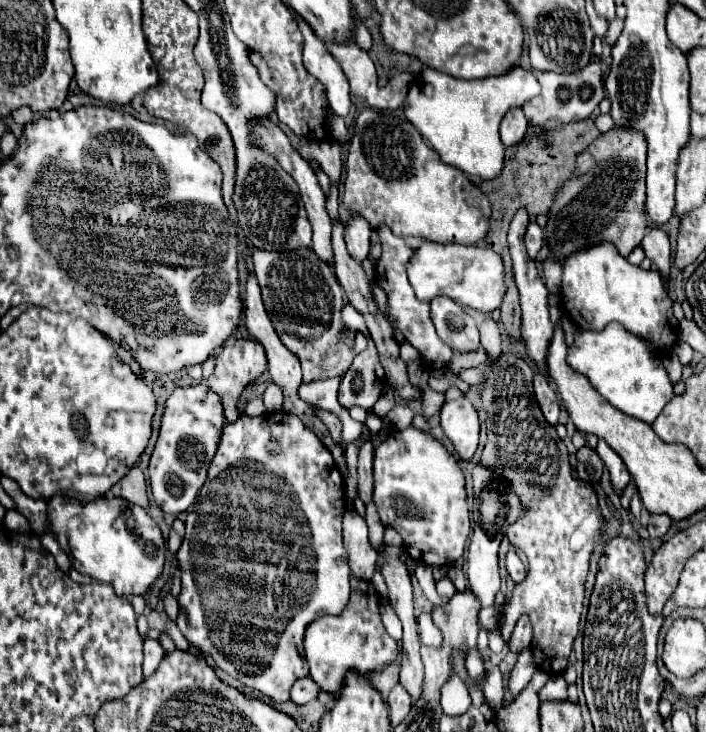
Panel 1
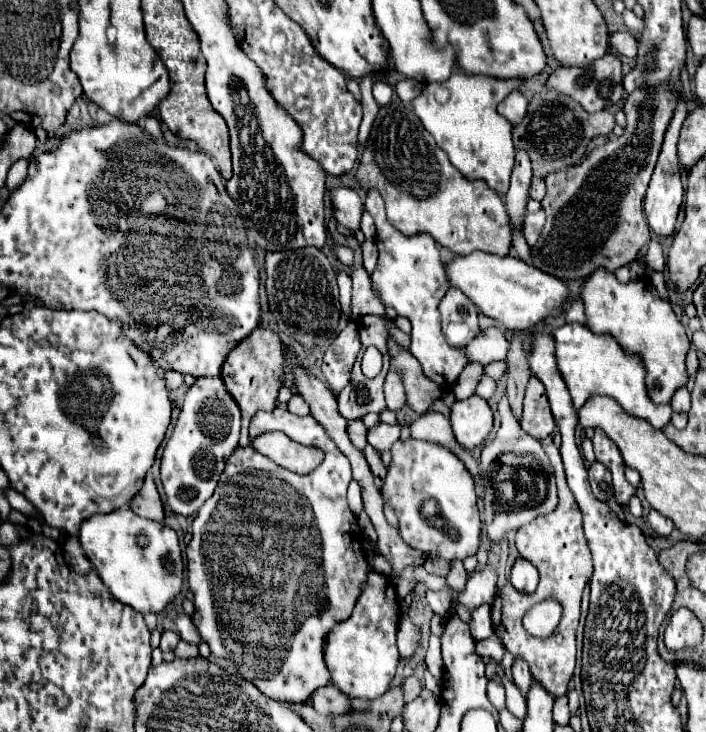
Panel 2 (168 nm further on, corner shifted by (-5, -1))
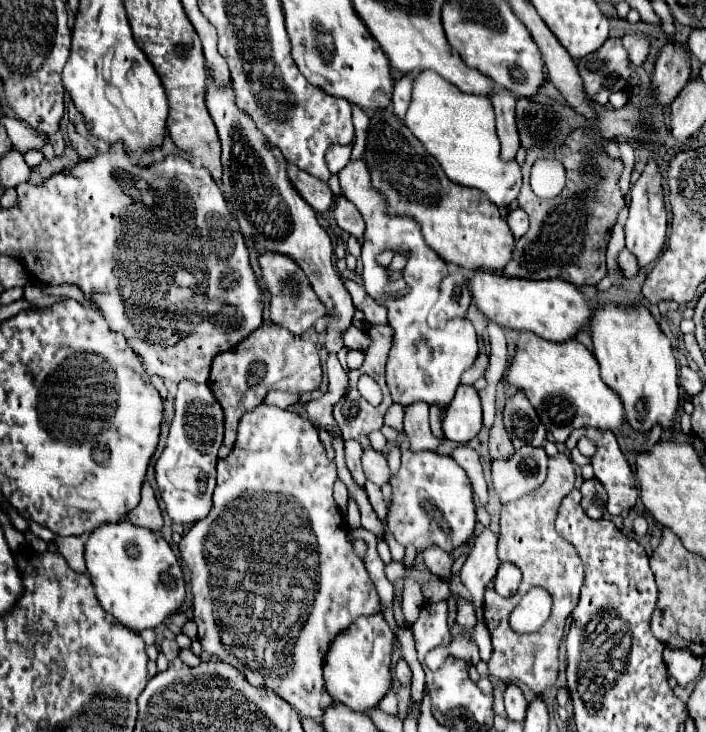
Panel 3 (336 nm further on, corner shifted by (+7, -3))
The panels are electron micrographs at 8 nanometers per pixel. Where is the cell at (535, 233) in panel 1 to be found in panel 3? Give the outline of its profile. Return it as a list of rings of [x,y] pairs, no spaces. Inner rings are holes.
[[[520,207],[514,209],[514,211],[510,211],[508,217],[506,217],[506,221],[508,221],[510,231],[512,231],[512,235],[514,235],[516,241],[528,231],[528,213],[524,209],[520,209]]]

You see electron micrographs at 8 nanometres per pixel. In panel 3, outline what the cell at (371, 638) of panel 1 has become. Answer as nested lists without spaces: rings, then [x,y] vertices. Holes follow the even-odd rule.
[[[382,613],[362,615],[348,629],[336,635],[324,661],[326,689],[334,701],[344,703],[354,711],[368,711],[378,705],[392,683],[392,637],[394,633]]]

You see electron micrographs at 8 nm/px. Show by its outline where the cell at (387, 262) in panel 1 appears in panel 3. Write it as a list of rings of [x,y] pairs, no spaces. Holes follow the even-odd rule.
[[[362,159],[350,161],[338,175],[346,199],[358,207],[366,223],[362,243],[364,289],[372,299],[376,299],[388,309],[388,323],[394,329],[394,345],[386,365],[386,383],[390,387],[392,399],[400,405],[426,401],[428,405],[440,403],[442,407],[448,407],[456,387],[460,385],[462,373],[470,369],[474,359],[478,357],[478,339],[472,323],[466,318],[452,319],[439,331],[430,329],[426,323],[428,311],[440,295],[440,283],[448,275],[446,261],[440,259],[424,243],[420,227],[412,217],[388,217],[386,201],[380,193],[370,187],[370,175]],[[388,249],[394,255],[402,255],[406,261],[402,269],[402,279],[408,285],[408,293],[402,297],[396,297],[386,291],[392,281],[392,271],[390,267],[384,267],[376,261],[376,257]]]

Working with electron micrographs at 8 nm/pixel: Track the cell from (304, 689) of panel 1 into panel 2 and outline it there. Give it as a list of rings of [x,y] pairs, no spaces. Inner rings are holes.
[[[326,685],[324,689],[316,691],[316,697],[312,697],[312,705],[322,715],[346,715],[352,713],[352,701],[346,693],[336,689],[334,685]]]

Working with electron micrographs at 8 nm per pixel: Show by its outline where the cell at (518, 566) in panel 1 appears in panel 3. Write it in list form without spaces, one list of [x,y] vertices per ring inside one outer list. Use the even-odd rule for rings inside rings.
[[[502,563],[494,577],[494,589],[502,597],[510,597],[518,591],[520,585],[520,569],[512,563]]]

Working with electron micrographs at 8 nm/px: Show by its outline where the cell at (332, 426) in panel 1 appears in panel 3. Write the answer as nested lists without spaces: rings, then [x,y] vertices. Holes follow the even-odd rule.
[[[346,441],[344,447],[346,447],[346,463],[348,469],[352,471],[352,477],[356,479],[358,485],[364,485],[366,475],[362,471],[362,445],[356,441]]]

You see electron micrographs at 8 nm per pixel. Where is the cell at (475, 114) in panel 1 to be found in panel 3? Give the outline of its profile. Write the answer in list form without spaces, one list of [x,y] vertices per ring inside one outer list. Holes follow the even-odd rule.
[[[422,71],[416,75],[414,81],[414,91],[412,91],[412,103],[406,113],[406,125],[408,129],[422,141],[422,145],[428,149],[430,155],[436,157],[444,173],[454,181],[464,187],[476,187],[488,195],[492,203],[496,203],[500,209],[510,205],[522,187],[522,173],[516,161],[512,163],[502,163],[500,161],[500,143],[496,137],[496,125],[494,125],[494,111],[490,109],[488,99],[480,95],[466,95],[460,89],[456,89],[452,83],[446,79],[440,79],[432,71]]]

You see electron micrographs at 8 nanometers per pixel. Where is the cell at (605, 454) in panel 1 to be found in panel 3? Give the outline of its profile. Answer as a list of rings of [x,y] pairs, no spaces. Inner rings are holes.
[[[580,427],[573,431],[569,438],[565,442],[565,446],[568,451],[571,451],[577,446],[577,442],[582,437],[588,437],[596,443],[596,453],[590,457],[590,465],[594,469],[594,475],[598,481],[602,481],[602,485],[606,487],[608,491],[608,503],[606,503],[606,511],[610,515],[620,515],[624,509],[632,509],[636,499],[638,499],[638,487],[636,487],[636,479],[634,479],[634,473],[632,469],[628,467],[624,455],[620,453],[620,447],[618,447],[618,441],[614,437],[612,431],[602,431],[602,429],[596,429],[596,427]]]

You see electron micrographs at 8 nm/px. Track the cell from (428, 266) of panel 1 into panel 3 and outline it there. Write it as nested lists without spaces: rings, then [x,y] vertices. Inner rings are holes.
[[[474,269],[468,279],[468,289],[472,291],[478,311],[482,311],[490,321],[514,331],[534,331],[548,341],[572,339],[588,325],[592,313],[592,305],[582,297],[576,285],[562,279],[508,279],[502,271]]]

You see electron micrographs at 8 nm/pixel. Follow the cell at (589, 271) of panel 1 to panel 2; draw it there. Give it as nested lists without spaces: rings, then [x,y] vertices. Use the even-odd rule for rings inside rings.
[[[598,269],[582,287],[582,301],[586,307],[586,325],[592,333],[598,335],[610,335],[616,339],[616,343],[624,349],[624,353],[628,355],[640,355],[644,369],[646,369],[646,389],[648,389],[648,397],[654,403],[670,403],[672,395],[680,389],[688,385],[688,371],[686,371],[686,353],[690,349],[690,339],[684,331],[684,327],[680,325],[680,321],[676,319],[670,301],[664,301],[658,297],[656,289],[652,285],[646,283],[646,279],[638,279],[638,281],[630,281],[628,285],[618,283],[618,279],[612,273],[604,273],[604,269]]]

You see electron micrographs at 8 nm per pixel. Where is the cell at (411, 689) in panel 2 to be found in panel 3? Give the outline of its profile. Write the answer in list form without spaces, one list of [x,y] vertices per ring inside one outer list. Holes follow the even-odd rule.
[[[398,661],[396,667],[394,667],[394,673],[396,673],[396,679],[402,683],[402,685],[408,685],[412,681],[412,671],[408,667],[406,661]]]

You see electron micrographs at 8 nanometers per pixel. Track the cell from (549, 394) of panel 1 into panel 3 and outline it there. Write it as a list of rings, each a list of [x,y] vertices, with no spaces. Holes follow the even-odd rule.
[[[516,391],[506,401],[504,423],[516,449],[524,445],[540,447],[546,439],[546,427],[540,423],[540,417],[536,415],[532,403],[528,403],[524,391]]]

